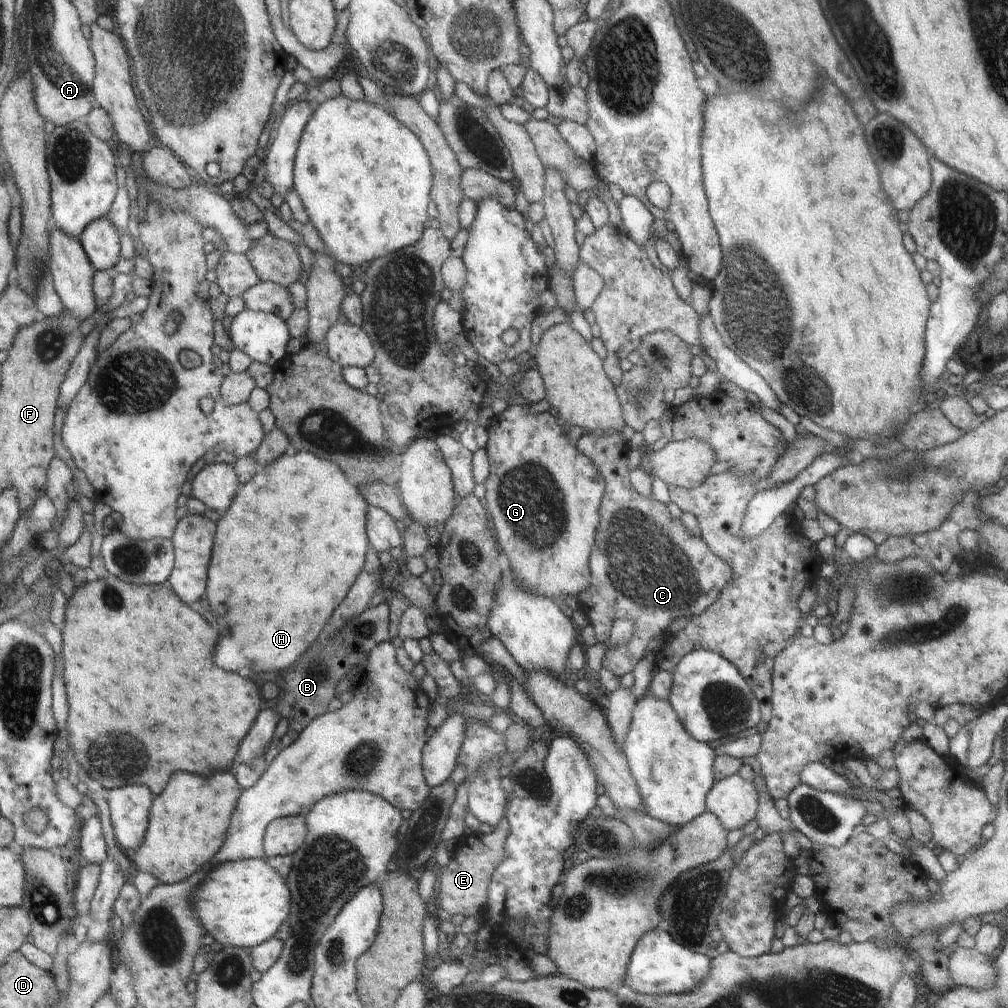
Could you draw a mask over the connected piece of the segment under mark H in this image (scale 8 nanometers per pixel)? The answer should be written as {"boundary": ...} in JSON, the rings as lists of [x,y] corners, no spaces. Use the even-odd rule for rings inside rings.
{"boundary":[[[298,450],[296,454],[284,454],[280,458],[276,458],[272,464],[268,464],[266,467],[260,467],[257,474],[249,481],[240,486],[239,493],[236,494],[236,506],[232,510],[226,510],[222,514],[222,520],[220,520],[220,534],[216,534],[216,558],[212,558],[212,574],[208,574],[208,602],[210,602],[210,608],[212,608],[212,614],[216,616],[216,622],[220,626],[220,650],[216,650],[216,662],[220,662],[220,666],[224,666],[224,670],[234,670],[234,672],[242,672],[246,674],[246,670],[250,672],[287,672],[291,670],[293,666],[298,662],[298,656],[318,638],[318,634],[322,632],[322,628],[326,626],[328,618],[332,616],[332,612],[336,610],[336,606],[341,605],[346,599],[347,595],[352,590],[355,582],[358,580],[359,574],[364,573],[364,566],[366,565],[367,554],[370,552],[370,536],[367,534],[367,518],[370,508],[367,506],[367,501],[364,495],[361,493],[358,487],[348,480],[347,476],[336,462],[324,461],[316,454],[307,452],[306,450]]]}

